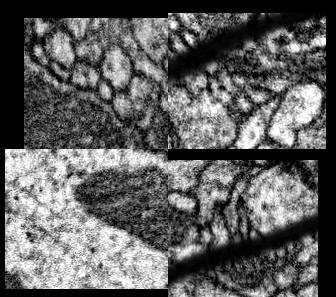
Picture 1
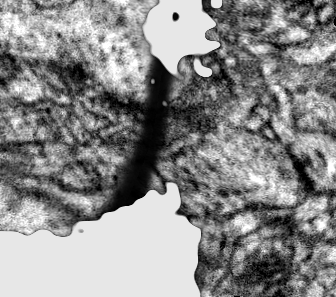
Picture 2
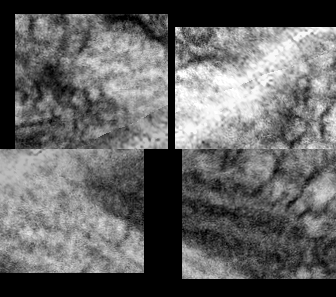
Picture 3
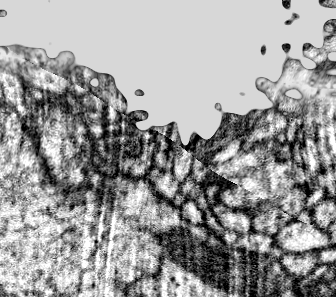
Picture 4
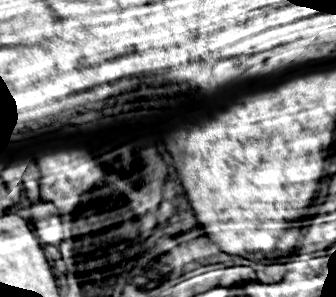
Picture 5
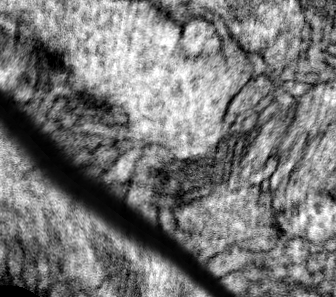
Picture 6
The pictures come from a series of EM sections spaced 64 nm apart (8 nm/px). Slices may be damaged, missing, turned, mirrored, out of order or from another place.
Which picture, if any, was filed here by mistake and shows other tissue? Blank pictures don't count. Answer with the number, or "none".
5

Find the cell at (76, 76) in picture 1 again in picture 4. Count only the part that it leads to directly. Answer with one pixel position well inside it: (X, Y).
(258, 243)

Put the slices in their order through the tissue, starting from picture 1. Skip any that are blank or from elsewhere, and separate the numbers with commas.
1, 3, 4, 6, 2

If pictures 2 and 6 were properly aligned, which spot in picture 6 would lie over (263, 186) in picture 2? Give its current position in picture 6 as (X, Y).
(241, 232)

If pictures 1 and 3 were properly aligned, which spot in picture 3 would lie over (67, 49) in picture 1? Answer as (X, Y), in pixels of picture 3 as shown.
(269, 159)

